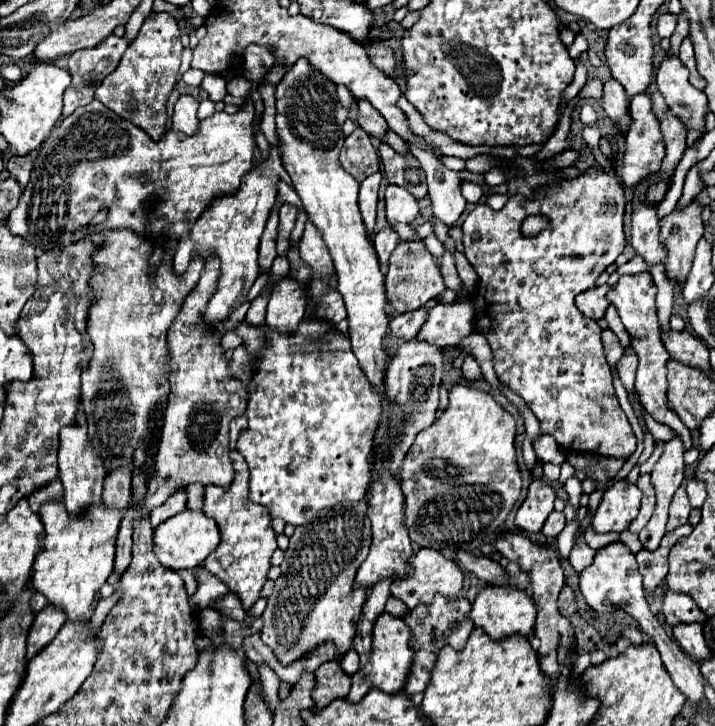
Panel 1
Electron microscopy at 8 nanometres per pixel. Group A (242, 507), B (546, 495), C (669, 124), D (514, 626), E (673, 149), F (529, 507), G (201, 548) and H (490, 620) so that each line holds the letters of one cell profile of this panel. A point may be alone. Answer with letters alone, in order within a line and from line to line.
A
B F
C E
D H
G

